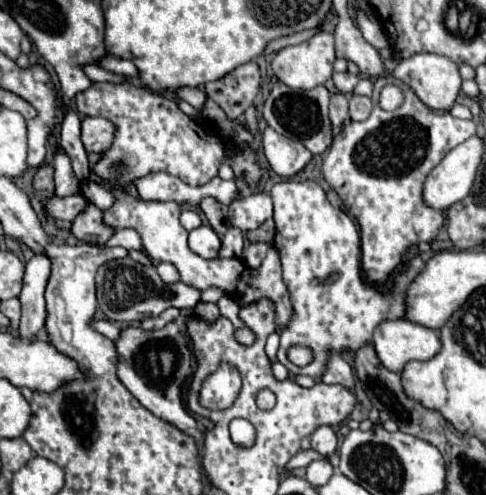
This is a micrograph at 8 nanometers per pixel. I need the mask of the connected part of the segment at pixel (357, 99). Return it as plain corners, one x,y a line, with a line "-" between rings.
351,95
349,97
349,113
353,121
363,121
371,113
371,99
363,95

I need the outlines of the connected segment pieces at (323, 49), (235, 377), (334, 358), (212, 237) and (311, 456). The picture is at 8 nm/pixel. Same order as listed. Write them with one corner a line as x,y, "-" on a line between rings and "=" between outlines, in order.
317,31
309,41
303,41
299,45
291,45
281,49
273,61
271,69
291,89
313,89
317,85
323,85
331,73
333,73
333,63
335,63
335,49
333,49
333,33
329,31
=
223,363
213,375
209,375
201,389
201,405
207,409
225,409
229,407
241,389
239,373
=
331,353
331,361
327,361
327,369
323,373
323,383
339,383
353,391
353,371
341,359
341,355
=
201,225
189,233
189,247
203,259
215,259
221,249
221,239
209,225
=
299,449
299,453
287,463
287,467
285,467
285,471
291,471
291,469
297,469
297,467
307,467
311,461
315,461
315,459
323,459
319,453
315,453
313,449

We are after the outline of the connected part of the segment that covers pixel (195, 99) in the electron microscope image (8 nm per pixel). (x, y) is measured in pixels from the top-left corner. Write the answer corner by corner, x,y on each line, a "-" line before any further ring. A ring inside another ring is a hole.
193,87
179,89
179,91
177,91
177,95
179,95
183,101
187,101
189,105
193,105
193,107
195,107
199,113
203,111
205,101
207,101
207,95
205,95
203,91
199,91
199,89
193,89

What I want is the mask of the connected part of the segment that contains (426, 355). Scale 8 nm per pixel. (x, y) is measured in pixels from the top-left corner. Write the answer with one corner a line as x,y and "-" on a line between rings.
407,319
383,321
373,333
373,345
383,365
395,373
399,373
407,361
427,361
441,349
433,329

